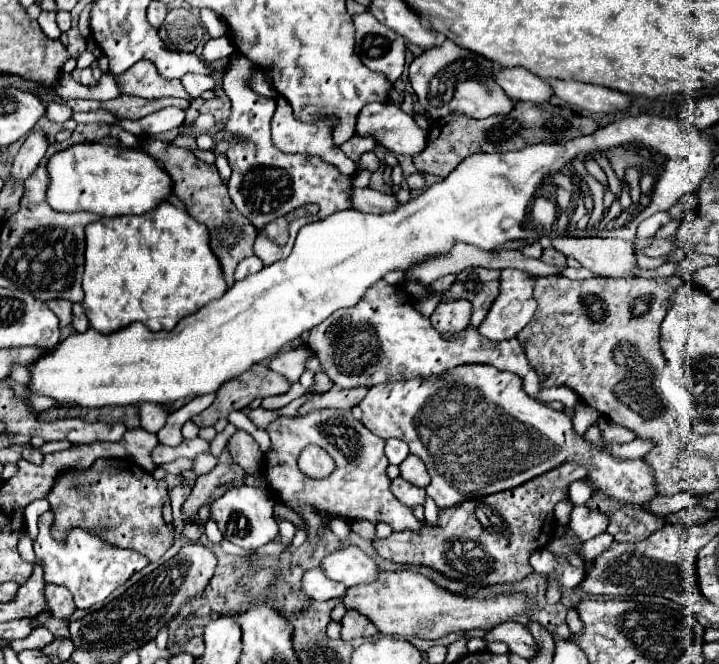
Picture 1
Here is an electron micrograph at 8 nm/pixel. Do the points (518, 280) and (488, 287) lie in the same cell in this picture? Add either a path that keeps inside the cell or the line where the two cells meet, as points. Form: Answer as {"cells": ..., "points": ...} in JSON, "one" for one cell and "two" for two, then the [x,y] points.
{"cells":"two","points":[[477,330],[478,326],[485,320],[487,313],[489,313],[495,297],[499,294],[501,270]]}

